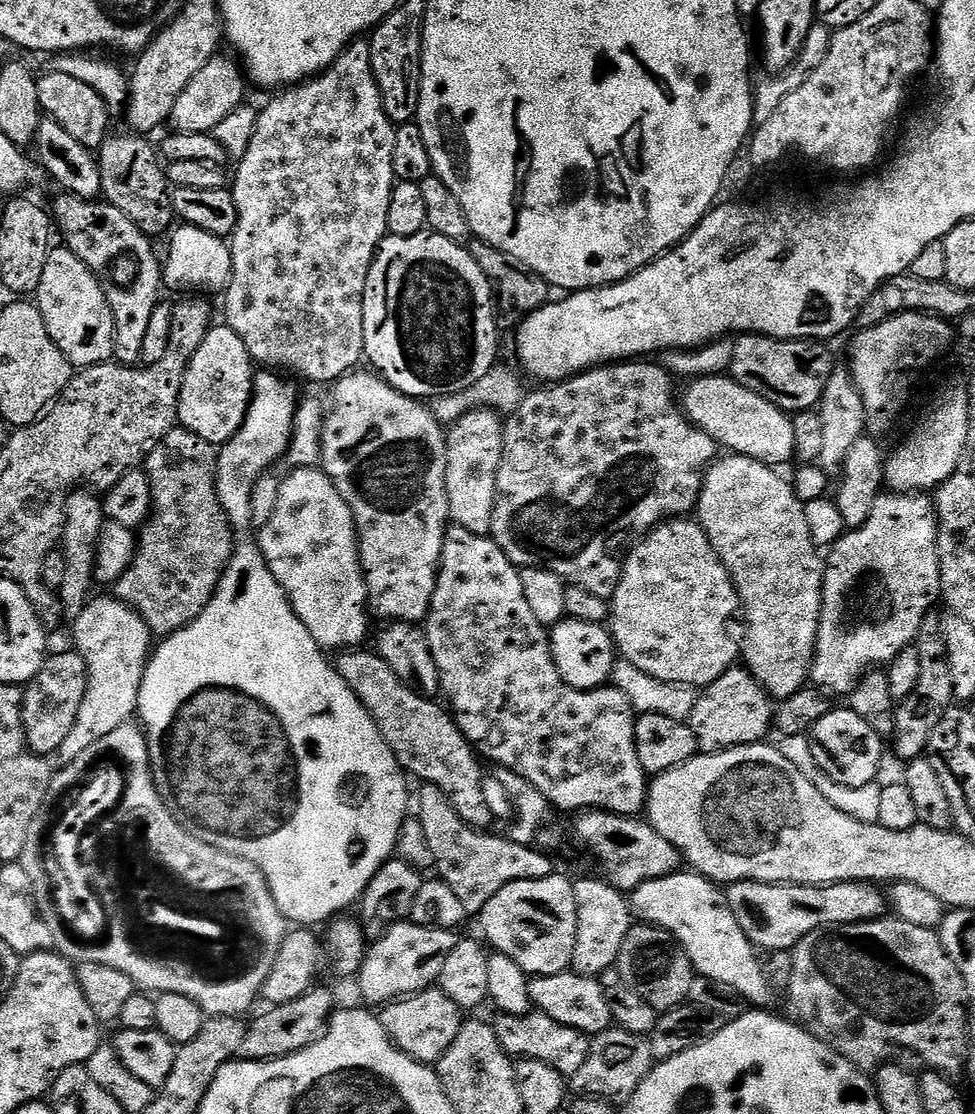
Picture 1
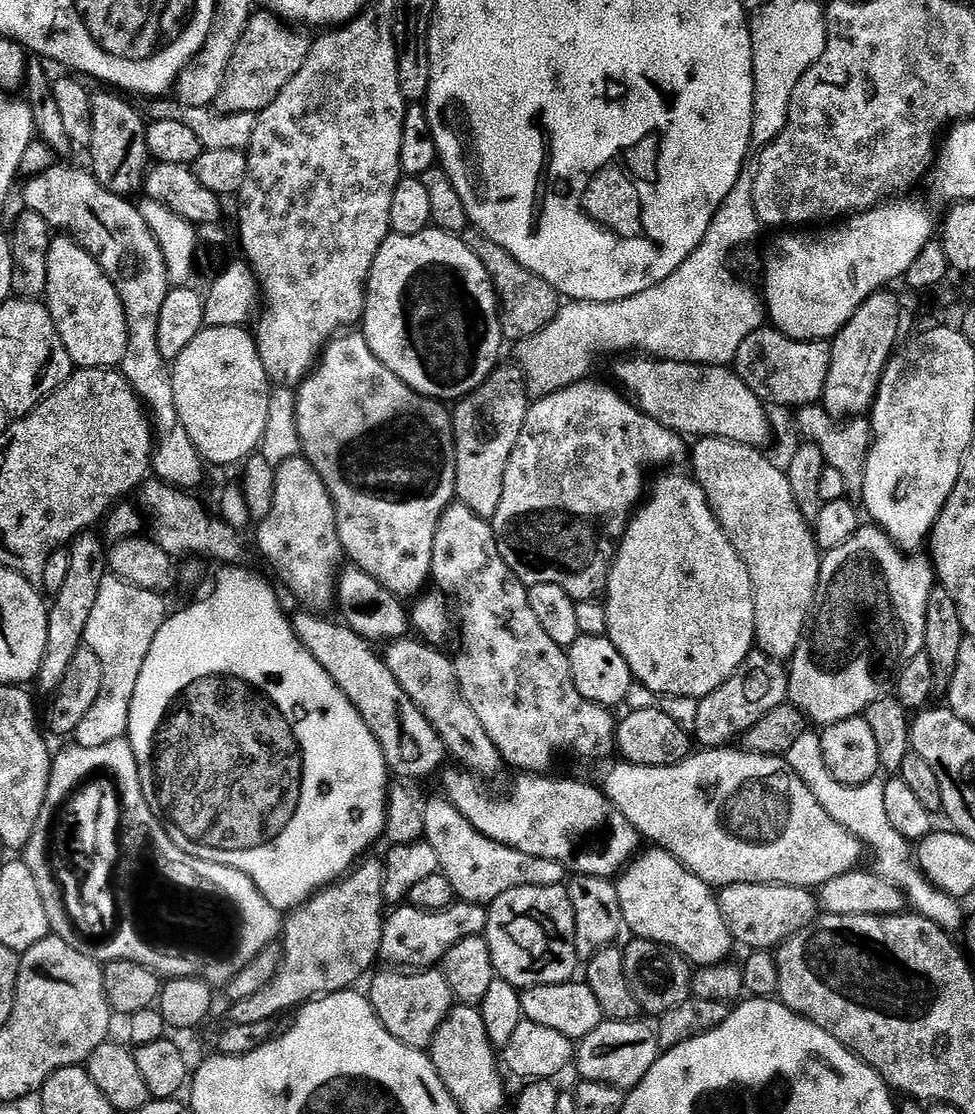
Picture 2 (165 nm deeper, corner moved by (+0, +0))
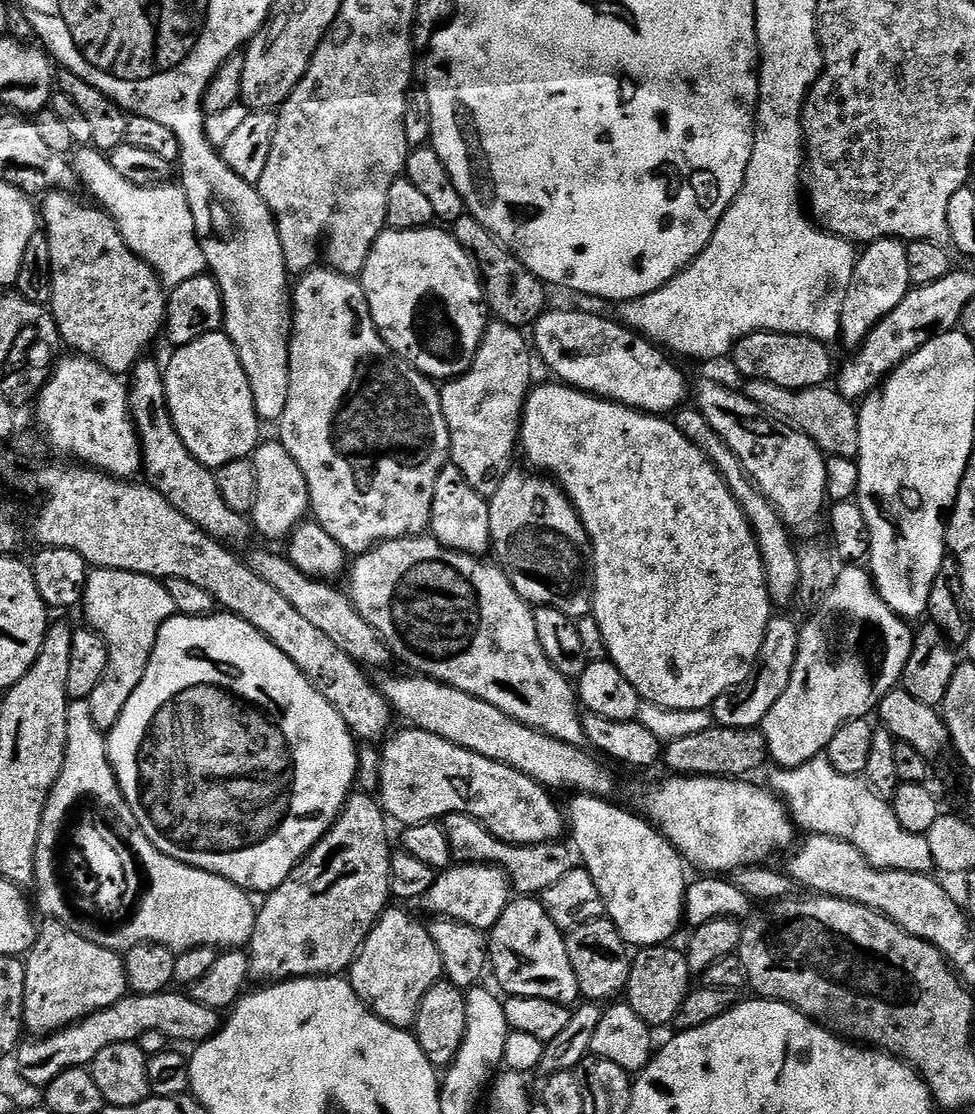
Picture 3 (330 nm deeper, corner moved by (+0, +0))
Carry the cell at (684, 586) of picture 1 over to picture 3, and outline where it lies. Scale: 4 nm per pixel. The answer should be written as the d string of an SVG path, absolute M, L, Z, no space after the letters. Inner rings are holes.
M551 382L533 387L528 394L528 401L524 404L524 410L520 413L520 432L518 435L518 448L524 456L533 464L535 471L540 474L547 474L555 480L564 493L568 495L568 500L575 508L586 534L590 545L590 575L593 582L592 590L592 611L591 615L595 616L598 622L598 630L602 630L602 638L606 642L608 651L607 659L612 661L622 674L626 674L626 682L634 686L634 690L639 694L641 701L649 704L657 704L670 710L708 710L712 704L722 694L732 691L733 688L739 688L740 683L752 672L752 667L756 665L758 650L762 646L762 638L766 634L766 626L772 621L774 615L774 605L772 597L768 595L768 575L764 572L764 559L760 557L760 547L756 545L756 537L752 535L752 529L748 527L748 519L744 517L744 511L740 509L740 504L732 497L732 492L726 486L726 482L720 477L720 472L712 465L708 455L694 442L690 442L678 431L675 423L671 419L665 418L660 414L649 414L647 412L638 412L635 408L628 408L624 404L615 404L613 400L602 400L599 396L592 396L588 392L582 392L578 388L571 387L563 382Z

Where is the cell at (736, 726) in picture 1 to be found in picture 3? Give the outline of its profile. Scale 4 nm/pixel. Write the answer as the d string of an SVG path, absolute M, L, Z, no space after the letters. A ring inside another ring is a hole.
M773 615L772 621L766 626L766 634L762 638L752 672L740 683L739 688L722 694L712 704L712 719L719 727L759 729L766 714L770 714L770 706L774 706L774 702L782 698L786 686L790 686L790 674L798 658L799 637L797 621L792 621L788 616Z

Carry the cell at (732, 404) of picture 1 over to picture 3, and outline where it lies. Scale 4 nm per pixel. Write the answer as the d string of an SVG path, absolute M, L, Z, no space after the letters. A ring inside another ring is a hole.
M545 311L536 319L530 332L535 355L553 372L557 381L602 400L613 400L615 404L624 404L638 412L649 414L672 414L685 403L684 395L689 395L690 384L684 381L679 370L667 360L669 357L657 345L615 319L607 320L604 316L595 316L592 312L552 312Z

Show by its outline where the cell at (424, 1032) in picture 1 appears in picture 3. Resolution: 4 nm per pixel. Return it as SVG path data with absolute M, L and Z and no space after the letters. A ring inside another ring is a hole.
M389 906L372 927L350 969L350 983L358 998L378 1018L390 1026L411 1029L418 1018L418 1006L426 990L444 979L442 954L430 938L427 923L407 912L407 907Z

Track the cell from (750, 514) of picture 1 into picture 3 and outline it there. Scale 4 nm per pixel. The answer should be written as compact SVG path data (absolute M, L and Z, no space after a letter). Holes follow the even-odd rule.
M695 406L677 408L674 413L674 423L687 440L694 442L708 455L712 465L720 472L720 477L724 479L726 486L732 492L732 497L738 501L740 509L744 511L744 517L748 519L748 527L752 529L752 535L756 537L756 545L760 547L760 557L764 559L764 572L768 575L768 595L772 597L773 605L780 606L780 604L788 603L791 605L795 601L798 586L798 558L794 540L787 536L789 533L780 517L770 507L768 501L760 495L759 488L749 480L744 467L736 461L730 449L709 426L699 408Z

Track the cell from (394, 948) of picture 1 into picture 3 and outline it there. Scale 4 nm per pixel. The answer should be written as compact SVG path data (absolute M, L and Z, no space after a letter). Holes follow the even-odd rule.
M457 863L437 875L434 886L430 886L422 904L432 911L433 917L457 920L460 924L488 932L498 922L498 918L502 918L502 910L506 910L513 896L514 889L508 882L508 875L500 868L495 868L493 864Z

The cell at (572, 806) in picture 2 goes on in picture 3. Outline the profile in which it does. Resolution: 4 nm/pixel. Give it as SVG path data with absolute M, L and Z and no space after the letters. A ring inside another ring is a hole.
M411 726L405 729L405 732L400 732L397 736L389 735L379 749L381 780L378 799L389 821L397 820L400 826L407 826L427 820L439 821L450 814L466 814L486 826L486 830L490 830L494 838L507 844L551 844L559 841L563 832L565 835L566 816L561 805L559 808L552 797L555 795L534 778L510 766L502 766L502 762L482 758L482 754L474 754L454 742L446 742L438 738L438 734L430 734Z

